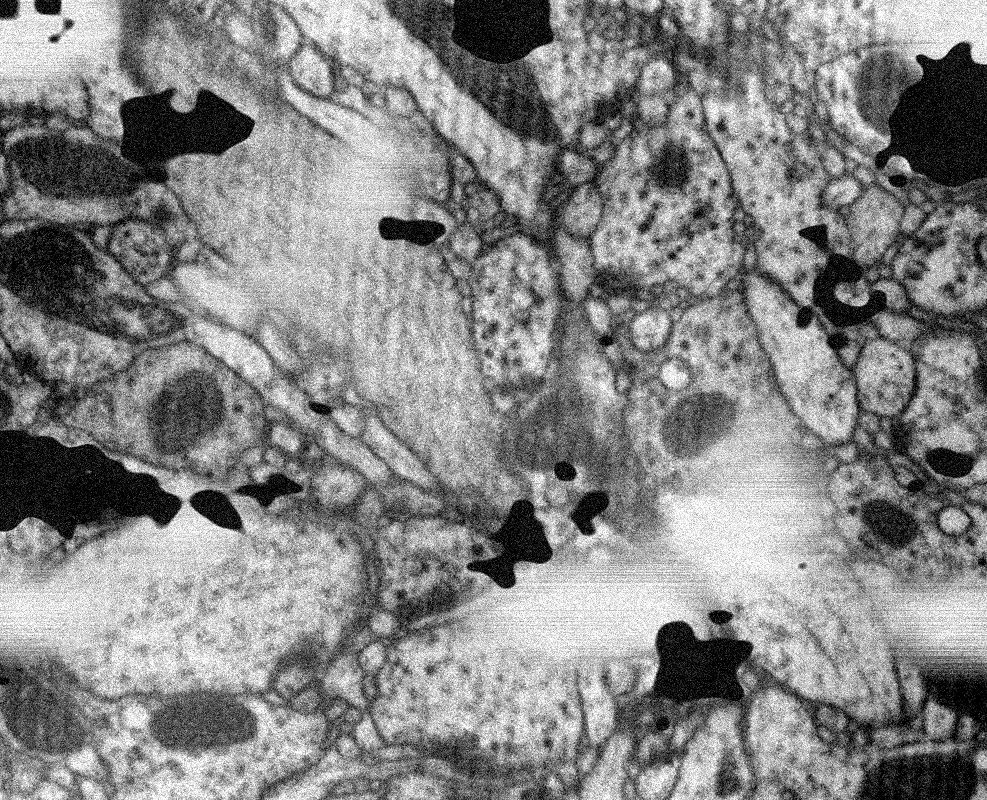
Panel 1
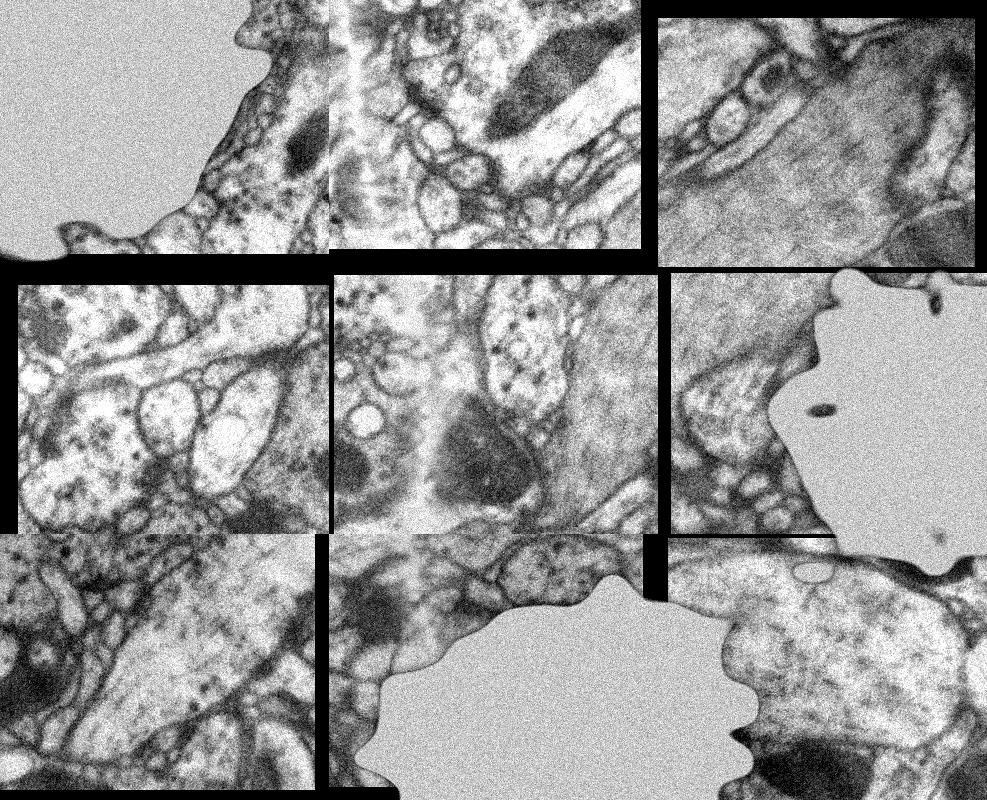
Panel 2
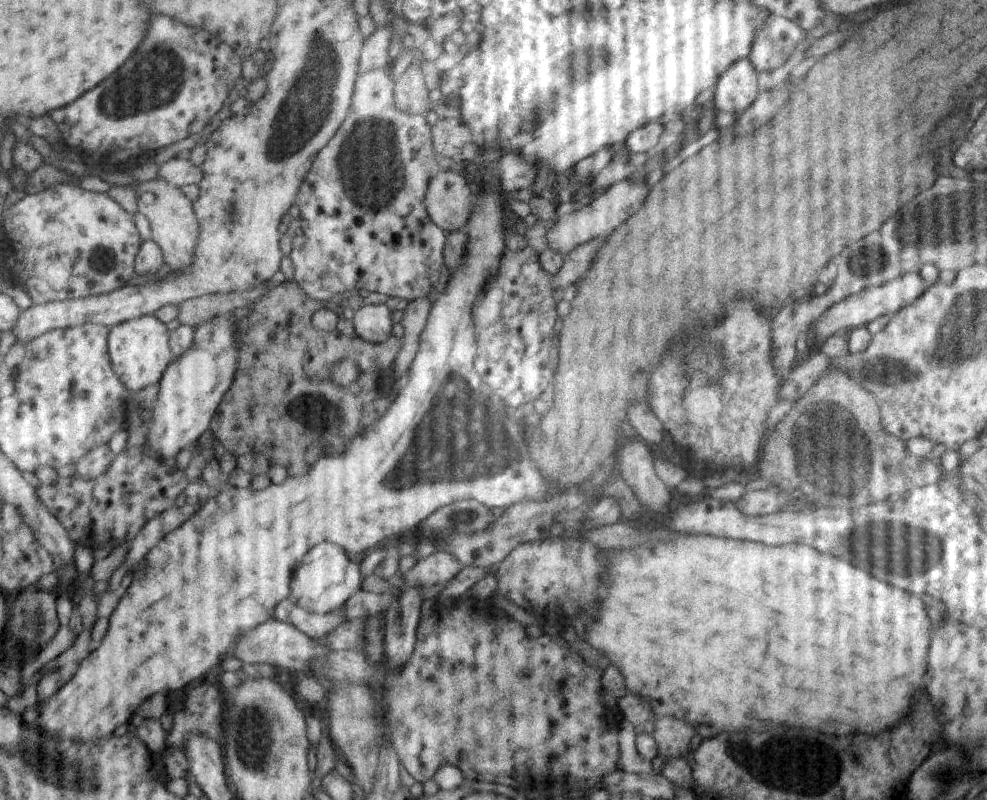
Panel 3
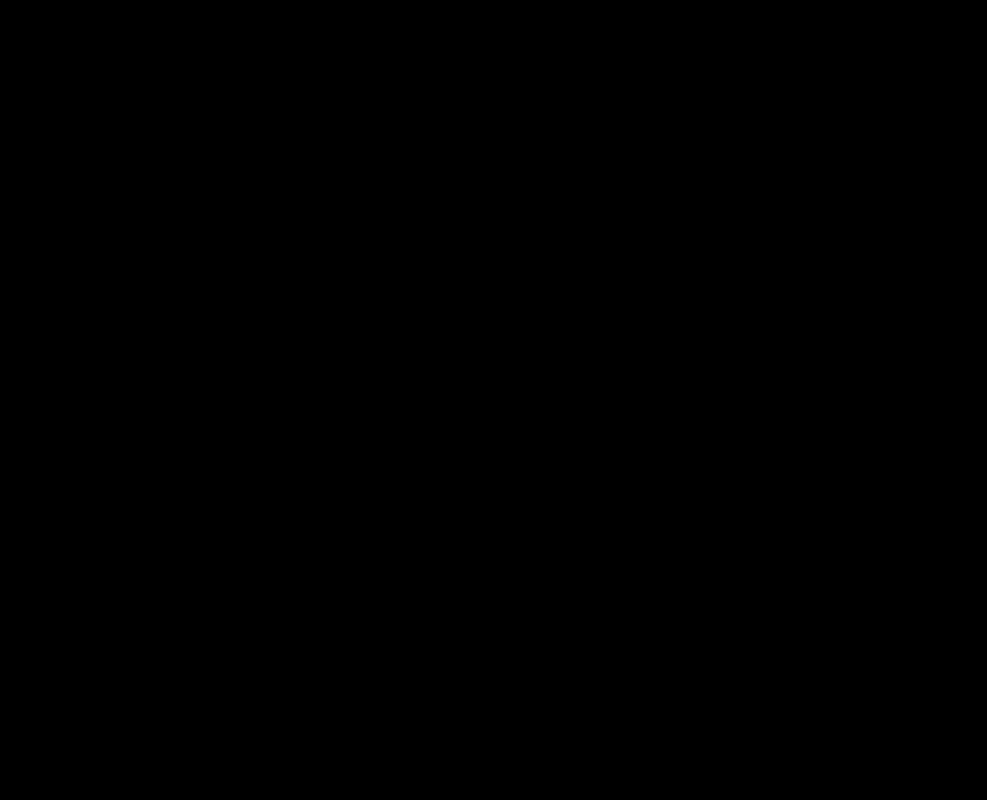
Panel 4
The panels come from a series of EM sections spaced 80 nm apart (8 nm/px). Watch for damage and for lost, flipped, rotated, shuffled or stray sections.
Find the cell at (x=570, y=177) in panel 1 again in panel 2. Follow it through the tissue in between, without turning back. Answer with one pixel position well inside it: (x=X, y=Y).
(x=469, y=170)

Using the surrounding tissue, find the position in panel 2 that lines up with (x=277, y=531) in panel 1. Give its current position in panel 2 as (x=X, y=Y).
(x=754, y=576)

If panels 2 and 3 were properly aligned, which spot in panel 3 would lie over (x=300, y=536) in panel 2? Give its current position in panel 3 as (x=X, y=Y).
(x=298, y=504)

